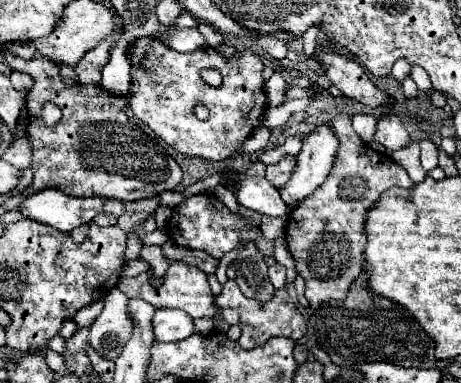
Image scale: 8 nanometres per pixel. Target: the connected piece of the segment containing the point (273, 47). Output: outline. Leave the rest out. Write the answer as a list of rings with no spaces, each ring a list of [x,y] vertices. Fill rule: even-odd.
[[[262,36],[262,38],[258,38],[258,44],[260,44],[260,48],[264,48],[274,60],[282,60],[282,58],[286,56],[286,52],[288,52],[286,44],[280,42],[280,40],[276,40],[276,38],[272,38],[272,36]]]

